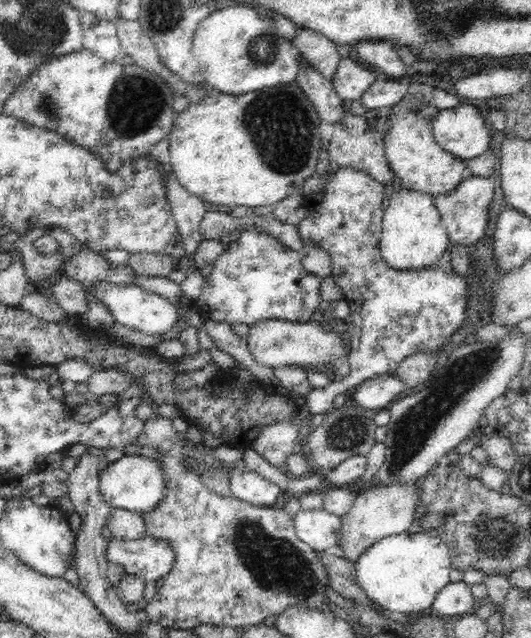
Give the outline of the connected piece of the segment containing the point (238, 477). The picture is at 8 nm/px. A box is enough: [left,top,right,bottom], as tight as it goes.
[230,467,283,507]

